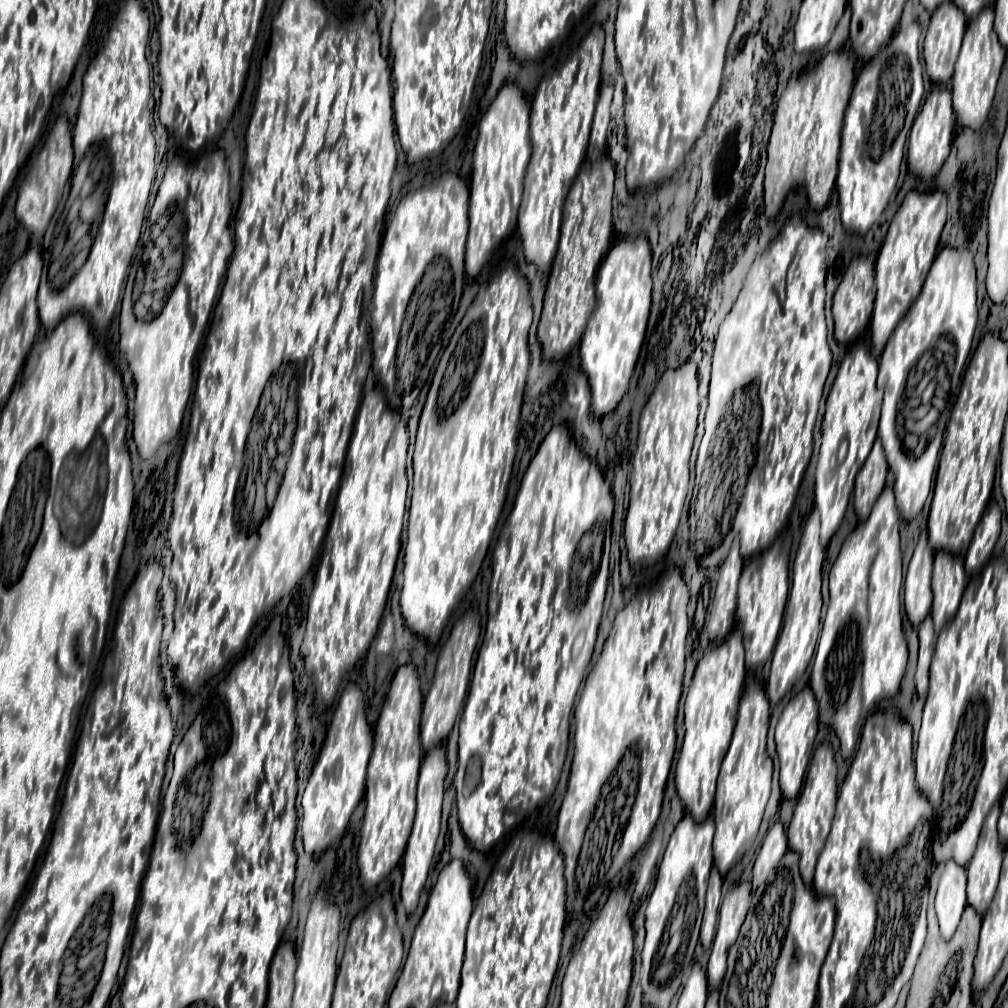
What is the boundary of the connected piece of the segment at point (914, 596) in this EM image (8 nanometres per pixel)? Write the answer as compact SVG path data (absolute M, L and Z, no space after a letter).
M922 534L904 580L904 606L908 620L912 622L914 628L922 624L922 620L930 614L932 608L932 590L930 590L932 562L934 562L934 550L928 546L928 536Z

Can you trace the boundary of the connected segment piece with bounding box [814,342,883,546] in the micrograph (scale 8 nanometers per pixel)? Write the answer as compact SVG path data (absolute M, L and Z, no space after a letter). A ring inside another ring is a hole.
M858 342L842 360L838 376L826 400L826 414L822 424L822 448L816 466L816 510L822 516L822 546L828 546L830 538L842 524L844 512L853 493L855 478L872 450L881 414L883 392L876 388L878 360L872 356L866 342ZM840 448L846 448L840 452Z

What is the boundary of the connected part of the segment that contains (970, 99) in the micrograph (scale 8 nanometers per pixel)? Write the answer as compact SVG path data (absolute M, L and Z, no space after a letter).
M984 8L980 16L968 24L960 56L956 60L956 72L952 78L952 96L954 96L954 112L956 112L958 126L970 130L980 130L982 124L988 120L1000 70L1006 58L1006 48L1002 48L1002 44L998 42L992 24L994 24L992 8Z

